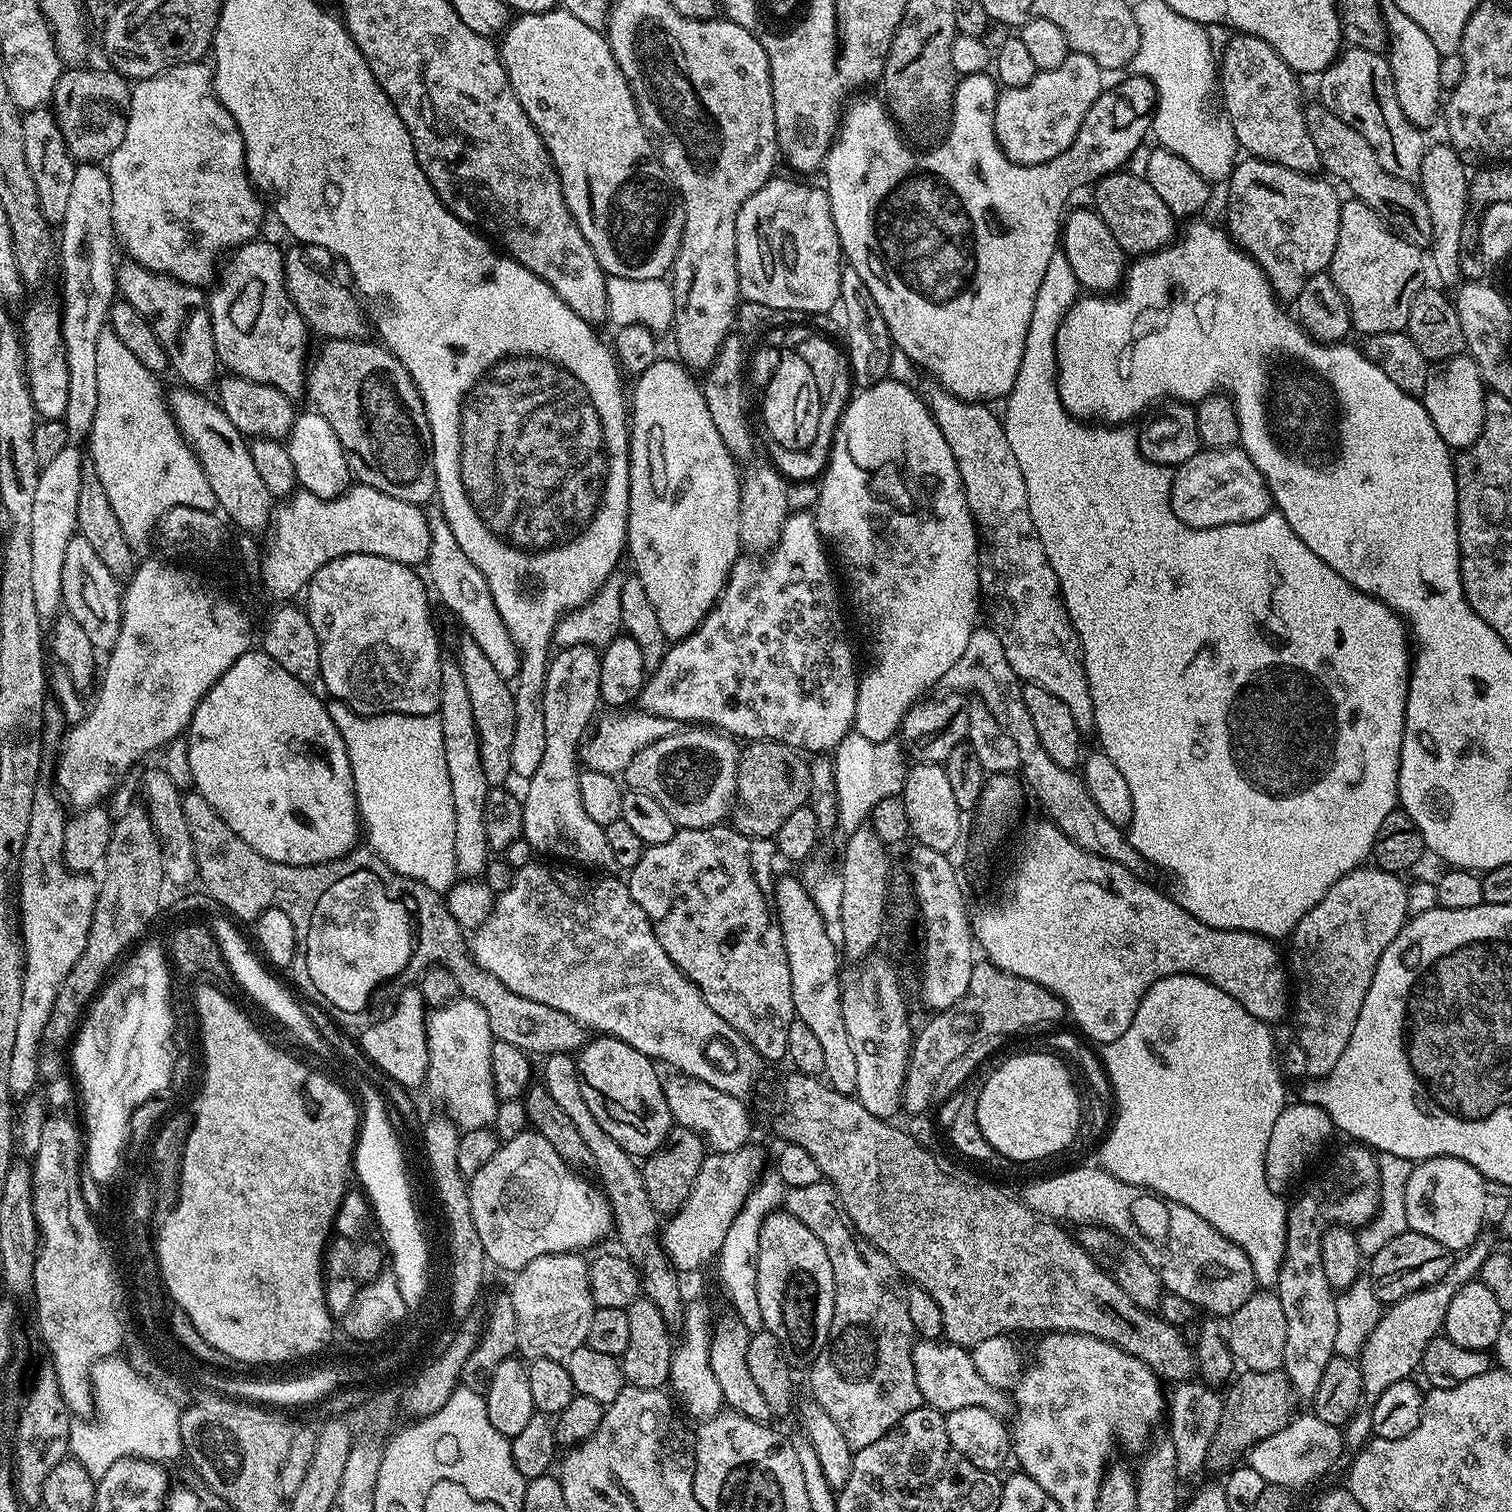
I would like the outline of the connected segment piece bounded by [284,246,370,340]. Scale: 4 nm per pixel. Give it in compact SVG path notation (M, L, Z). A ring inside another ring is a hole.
M300 246L284 252L284 285L309 329L320 338L330 340L354 340L367 337L370 328L364 325L364 316L360 313L361 301L351 291L347 292L340 284L335 284L328 276L323 276L310 261L304 257L305 249Z

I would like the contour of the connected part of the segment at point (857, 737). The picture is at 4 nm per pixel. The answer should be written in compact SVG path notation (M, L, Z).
M855 730L848 733L842 738L842 742L834 750L834 786L836 787L836 818L841 825L845 824L845 829L851 830L857 826L863 825L869 819L872 808L882 798L890 798L891 796L900 796L904 790L904 777L906 775L906 753L895 739L887 740L886 742L870 742L870 738L862 738L862 734L858 734Z

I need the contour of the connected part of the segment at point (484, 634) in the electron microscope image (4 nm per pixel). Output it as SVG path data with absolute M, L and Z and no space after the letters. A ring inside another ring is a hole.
M429 503L424 508L424 517L430 526L430 550L426 569L432 575L431 587L434 592L436 587L441 602L464 623L463 631L474 642L478 642L482 654L490 658L494 670L498 670L498 674L505 678L515 677L520 670L520 649L514 638L510 638L510 630L506 630L506 622L502 622L502 616L494 606L494 598L490 594L490 586L486 586L486 578L482 578L478 566L474 566L474 562L470 562L470 558L462 554L458 538L454 538L454 530L450 530L439 503Z

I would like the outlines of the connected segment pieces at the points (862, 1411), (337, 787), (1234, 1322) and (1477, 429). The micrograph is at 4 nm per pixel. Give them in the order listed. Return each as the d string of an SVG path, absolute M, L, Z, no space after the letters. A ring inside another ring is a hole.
M821 1178L814 1186L794 1186L784 1194L783 1211L789 1212L818 1242L826 1249L826 1258L830 1258L830 1270L834 1270L834 1318L832 1329L828 1335L828 1344L818 1354L818 1358L810 1365L812 1372L811 1399L817 1400L834 1418L838 1430L846 1438L846 1442L854 1450L870 1446L870 1442L878 1442L882 1434L886 1434L910 1410L924 1404L922 1394L918 1390L918 1378L914 1378L914 1362L912 1361L912 1345L914 1333L910 1322L910 1313L906 1306L908 1288L905 1277L865 1236L860 1235L850 1214L840 1201L838 1190L827 1180Z
M249 650L218 678L218 682L202 698L202 702L194 710L192 721L188 723L186 737L188 736L188 772L192 775L195 791L199 792L206 802L210 802L217 814L242 838L242 842L249 844L258 854L262 854L267 860L273 860L279 864L293 864L294 866L322 866L327 860L339 860L341 856L349 855L356 844L356 835L362 832L358 823L356 810L356 791L354 790L354 778L350 770L350 758L344 745L342 734L338 734L338 726L334 726L334 718L330 718L328 705L322 699L312 693L313 689L303 684L294 674L286 674L274 658L270 658L263 650Z
M1275 1291L1253 1292L1226 1320L1226 1343L1235 1363L1250 1372L1278 1372L1283 1369L1286 1354L1286 1314Z
M1455 356L1433 363L1429 367L1422 403L1426 414L1430 414L1430 422L1434 422L1434 430L1442 434L1449 449L1469 448L1480 437L1484 425L1485 395L1484 377L1481 376L1480 367L1471 356Z

